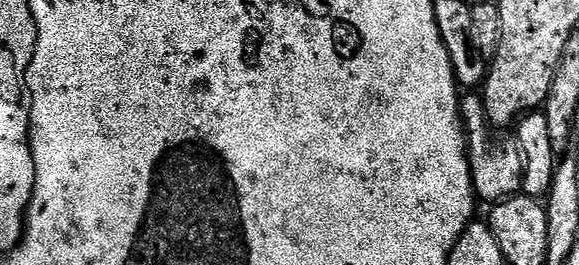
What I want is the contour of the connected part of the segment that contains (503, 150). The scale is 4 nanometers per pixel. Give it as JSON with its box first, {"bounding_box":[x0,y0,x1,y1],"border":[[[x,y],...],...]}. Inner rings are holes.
{"bounding_box":[459,91,525,206],"border":[[[467,91],[459,98],[459,115],[463,118],[463,128],[467,135],[467,158],[471,164],[475,196],[488,206],[508,201],[523,193],[525,183],[525,163],[518,144],[502,141],[500,134],[487,122],[483,98],[478,92]]]}

